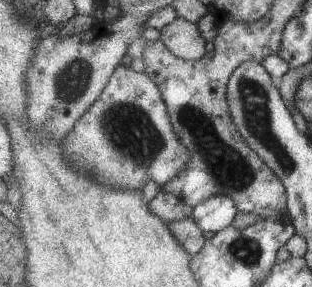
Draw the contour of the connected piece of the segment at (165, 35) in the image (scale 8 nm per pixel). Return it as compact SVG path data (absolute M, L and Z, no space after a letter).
M177 17L160 31L158 39L168 48L170 52L180 58L190 61L200 60L206 52L206 40L200 34L200 28L194 22L188 22L186 18Z

